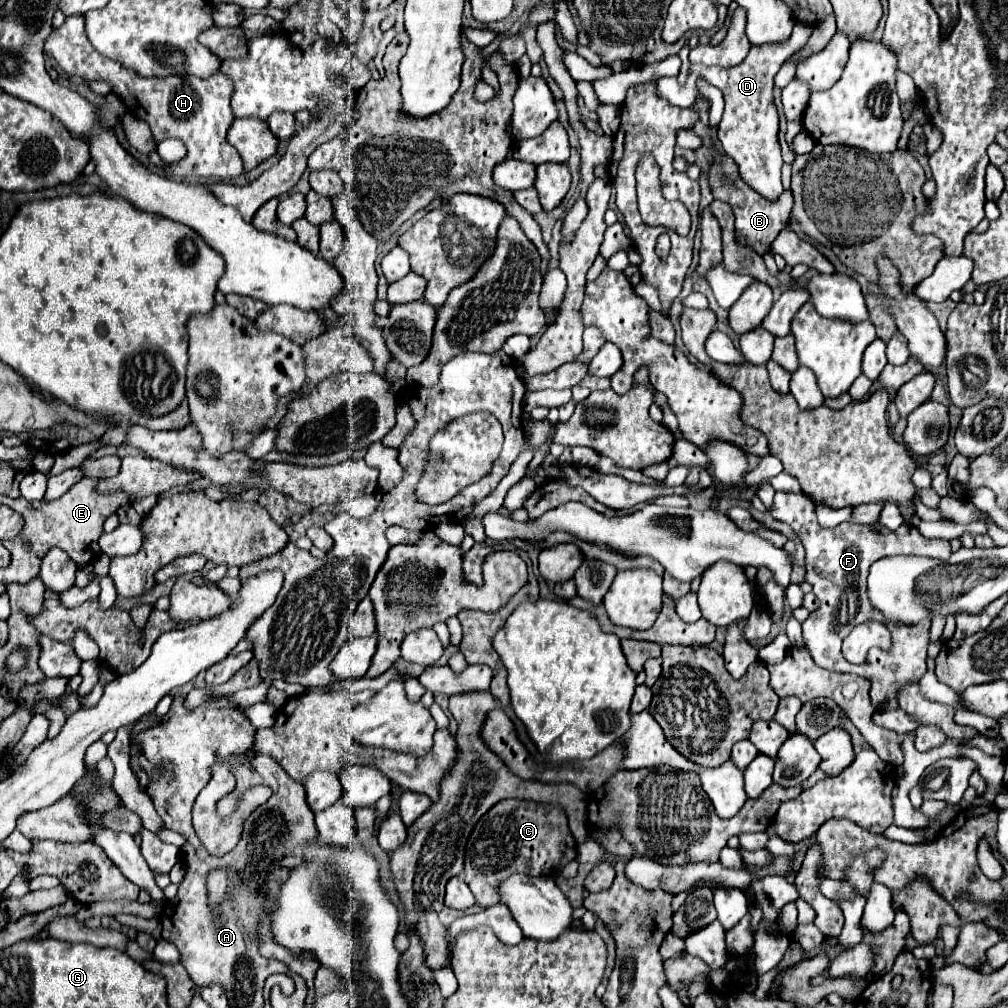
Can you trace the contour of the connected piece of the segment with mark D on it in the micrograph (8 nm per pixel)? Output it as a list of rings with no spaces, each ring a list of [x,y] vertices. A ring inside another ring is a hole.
[[[796,22],[792,35],[782,43],[764,43],[764,45],[752,45],[746,59],[736,67],[690,67],[690,77],[686,85],[680,85],[674,77],[661,77],[657,81],[657,92],[660,97],[670,101],[672,105],[688,107],[690,103],[690,85],[702,75],[708,79],[714,87],[718,87],[724,93],[724,115],[718,127],[718,141],[722,149],[738,163],[742,179],[760,191],[766,199],[776,199],[780,195],[782,183],[780,183],[780,167],[782,167],[782,155],[780,155],[780,143],[778,143],[778,111],[772,103],[772,87],[774,87],[774,75],[778,73],[780,65],[800,51],[806,45],[812,34],[812,25]]]

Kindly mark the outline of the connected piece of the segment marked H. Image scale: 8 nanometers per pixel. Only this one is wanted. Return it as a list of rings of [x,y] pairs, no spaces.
[[[70,15],[66,17],[64,25],[58,27],[44,43],[44,53],[50,53],[56,63],[68,73],[68,75],[80,75],[84,79],[92,79],[92,81],[106,81],[112,91],[124,101],[126,109],[132,109],[132,113],[140,119],[144,119],[150,129],[152,129],[152,135],[156,141],[162,141],[162,139],[168,139],[168,137],[174,137],[174,139],[180,139],[184,145],[186,145],[186,157],[182,157],[180,161],[176,163],[170,163],[166,165],[166,173],[168,175],[176,175],[176,177],[236,177],[240,173],[244,173],[244,167],[242,167],[242,159],[238,155],[238,151],[228,143],[226,139],[226,131],[230,129],[232,121],[234,121],[234,113],[230,109],[230,97],[232,97],[232,83],[228,83],[228,77],[222,75],[220,71],[208,79],[196,79],[192,75],[186,75],[186,77],[164,77],[164,79],[146,79],[146,77],[138,77],[134,71],[130,69],[124,69],[120,63],[112,61],[112,59],[106,59],[104,55],[100,55],[92,43],[88,41],[86,37],[86,27],[84,27],[84,17],[80,15]]]

